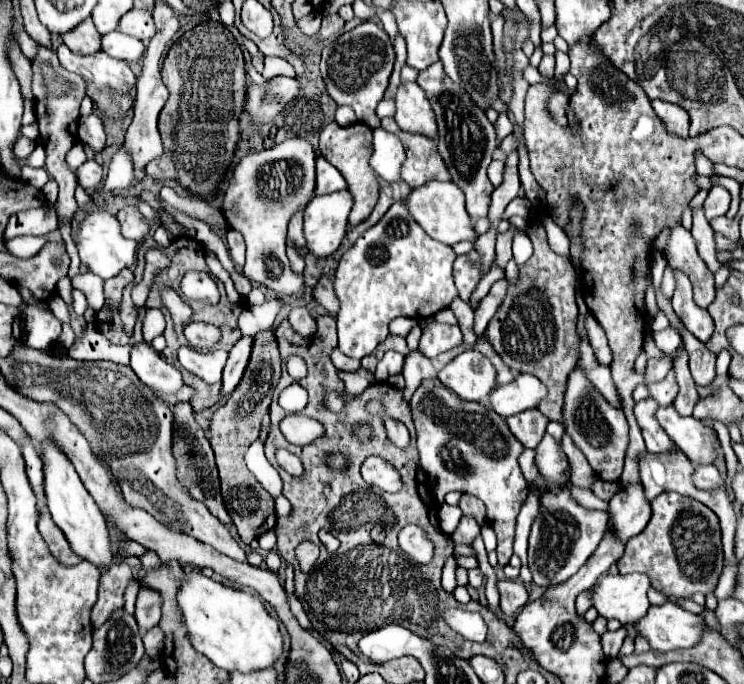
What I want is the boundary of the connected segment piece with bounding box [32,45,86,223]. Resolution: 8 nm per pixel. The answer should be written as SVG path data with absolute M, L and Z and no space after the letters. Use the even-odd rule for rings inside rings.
M38 45L38 55L36 59L32 61L32 69L34 69L34 83L32 83L32 91L34 91L34 97L36 97L36 119L40 123L40 137L42 137L42 143L44 143L44 149L46 149L46 171L50 173L50 177L54 177L54 181L60 185L60 193L58 193L58 201L56 201L56 213L58 213L58 221L66 221L70 223L72 221L72 215L76 213L78 205L76 205L76 199L74 199L74 189L76 189L76 173L70 171L66 167L66 153L70 151L70 147L76 143L76 129L78 129L78 109L80 109L80 101L84 99L86 95L86 89L84 89L84 81L80 75L76 73L70 73L66 69L60 67L60 61L56 57L56 53L52 49L46 49L46 47L40 47ZM44 63L50 63L52 69L64 77L66 81L72 83L72 91L68 95L48 95L48 89L44 87L44 77L42 77L42 65Z

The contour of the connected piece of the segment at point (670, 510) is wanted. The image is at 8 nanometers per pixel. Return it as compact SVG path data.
M660 493L656 499L652 499L652 519L646 525L642 533L632 537L626 543L626 553L622 559L618 559L618 571L622 575L626 573L646 573L654 585L656 591L662 591L668 597L690 597L694 593L710 593L714 591L718 577L722 573L722 541L720 541L720 525L718 517L714 513L698 503L696 499L684 497L680 493Z

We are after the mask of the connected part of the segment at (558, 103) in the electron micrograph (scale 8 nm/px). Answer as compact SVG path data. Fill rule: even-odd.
M562 93L552 95L552 99L550 99L550 113L552 113L554 121L563 127L567 127L568 125L566 107L568 107L568 101L566 101L566 97L564 97ZM558 95L560 95L560 97L558 97Z

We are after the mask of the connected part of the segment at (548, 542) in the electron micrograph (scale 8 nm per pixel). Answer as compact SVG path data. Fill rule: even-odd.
M544 435L540 445L536 447L536 465L546 479L546 485L540 489L540 515L536 517L530 531L530 547L528 547L528 567L532 571L534 583L540 587L552 587L568 581L594 553L598 547L608 513L606 511L588 511L578 505L568 491L568 461L562 453L558 441L550 435Z

